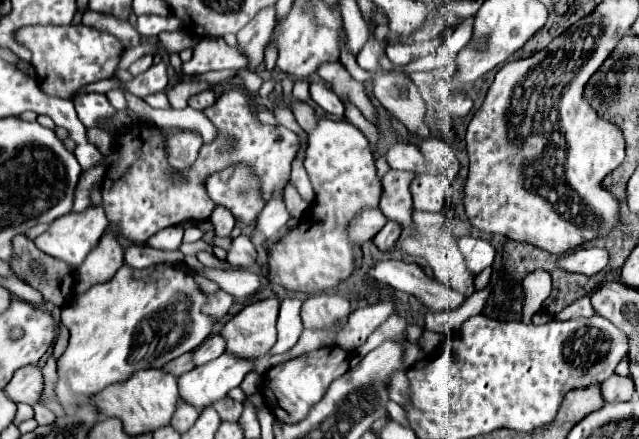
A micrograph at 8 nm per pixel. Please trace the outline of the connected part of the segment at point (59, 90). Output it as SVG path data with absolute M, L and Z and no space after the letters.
M26 26L16 32L16 40L32 52L32 66L38 74L40 88L50 96L70 98L78 86L112 78L120 62L122 44L108 32L78 26Z

